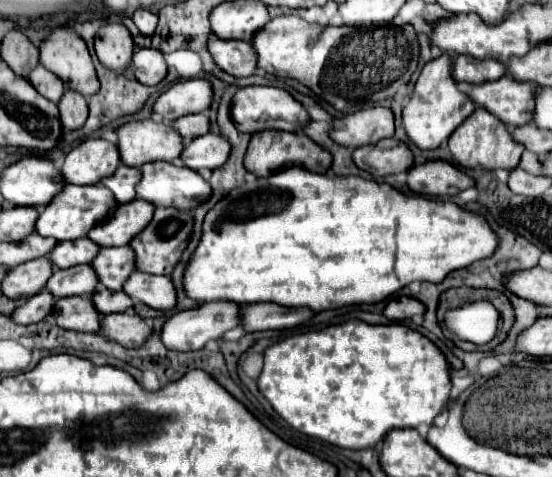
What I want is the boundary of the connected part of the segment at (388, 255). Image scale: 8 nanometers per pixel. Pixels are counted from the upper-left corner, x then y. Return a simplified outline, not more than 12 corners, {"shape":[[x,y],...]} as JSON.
{"shape":[[288,167],[228,193],[184,289],[314,311],[490,257],[452,201]]}

